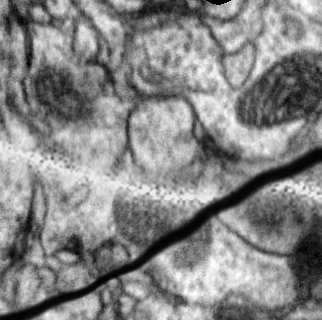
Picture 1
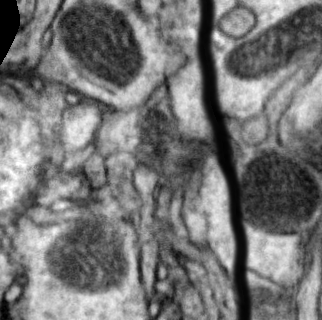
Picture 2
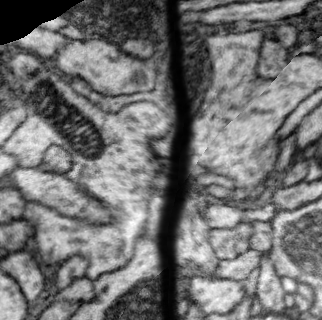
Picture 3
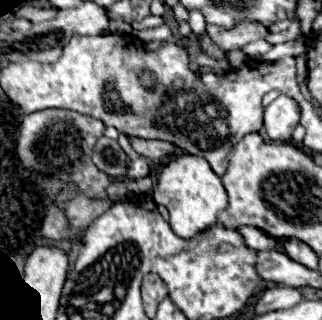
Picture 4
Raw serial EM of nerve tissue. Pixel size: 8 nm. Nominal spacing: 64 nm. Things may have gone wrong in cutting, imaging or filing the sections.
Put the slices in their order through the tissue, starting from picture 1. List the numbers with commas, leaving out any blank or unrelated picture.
1, 4, 2, 3

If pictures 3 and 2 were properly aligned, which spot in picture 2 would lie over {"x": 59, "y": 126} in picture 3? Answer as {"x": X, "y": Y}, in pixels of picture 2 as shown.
{"x": 276, "y": 32}

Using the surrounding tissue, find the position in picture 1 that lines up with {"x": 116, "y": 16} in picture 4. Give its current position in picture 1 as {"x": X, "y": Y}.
{"x": 165, "y": 312}

